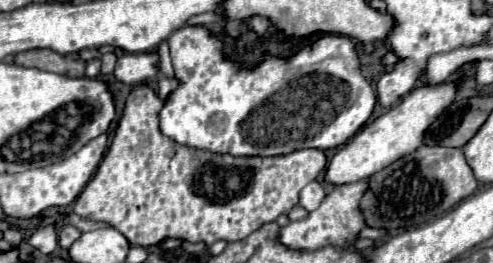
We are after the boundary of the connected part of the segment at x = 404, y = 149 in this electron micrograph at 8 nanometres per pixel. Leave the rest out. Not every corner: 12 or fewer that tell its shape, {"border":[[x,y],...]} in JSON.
{"border":[[423,85],[359,129],[325,183],[357,183],[421,147],[455,85]]}

